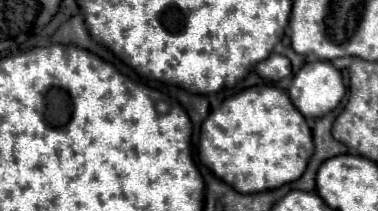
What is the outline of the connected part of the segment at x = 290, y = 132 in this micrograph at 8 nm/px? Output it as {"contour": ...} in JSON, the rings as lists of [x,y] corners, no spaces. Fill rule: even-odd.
{"contour":[[[260,84],[242,90],[202,122],[200,162],[242,194],[264,192],[294,182],[314,152],[312,132],[288,100],[286,90]]]}

